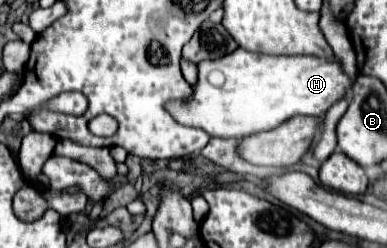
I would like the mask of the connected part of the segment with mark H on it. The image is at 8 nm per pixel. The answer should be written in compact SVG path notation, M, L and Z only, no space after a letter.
M242 47L220 57L200 61L198 79L188 99L172 99L166 111L182 125L204 129L212 137L242 139L246 133L274 129L294 115L322 117L354 81L344 75L336 57L320 59L308 55L264 55Z

